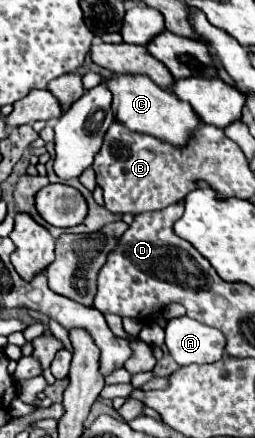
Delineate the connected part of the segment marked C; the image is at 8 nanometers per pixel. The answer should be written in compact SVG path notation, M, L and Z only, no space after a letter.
M87 72L83 76L83 86L85 88L93 88L97 84L105 84L111 90L111 94L113 94L111 106L113 106L115 120L121 122L123 126L127 126L133 132L143 132L143 134L155 136L163 142L183 146L189 138L189 132L193 132L201 124L199 116L193 112L193 108L187 102L179 100L169 90L159 88L147 76L141 76L141 74L133 74L133 76L131 74L113 74L109 80L103 80L103 76L95 74L95 72Z

